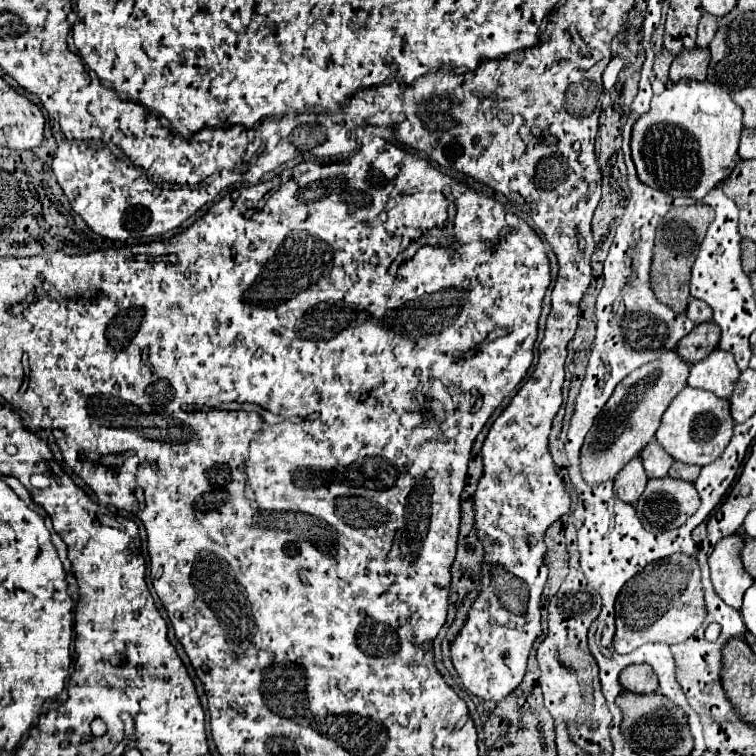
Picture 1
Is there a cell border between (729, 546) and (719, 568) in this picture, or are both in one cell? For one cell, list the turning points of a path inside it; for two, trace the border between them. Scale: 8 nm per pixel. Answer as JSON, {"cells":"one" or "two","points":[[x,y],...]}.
{"cells":"one","points":[[724,558]]}

